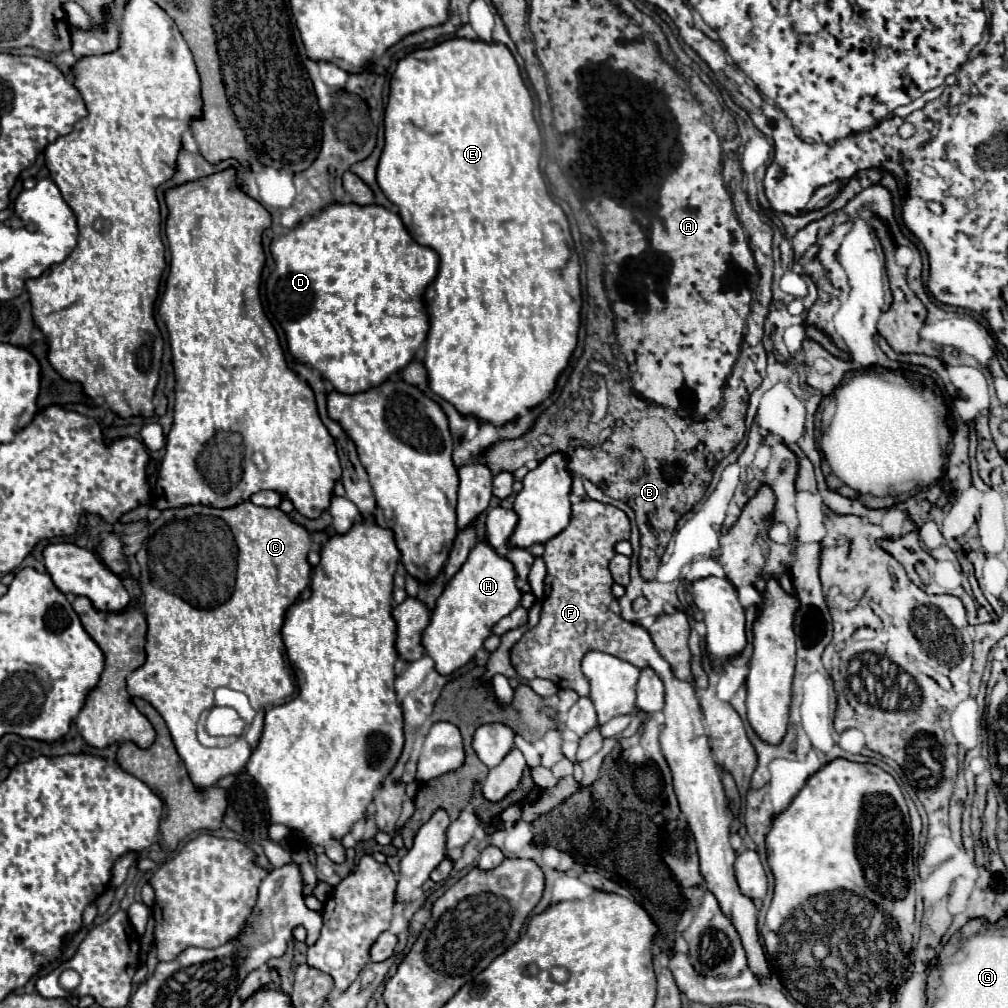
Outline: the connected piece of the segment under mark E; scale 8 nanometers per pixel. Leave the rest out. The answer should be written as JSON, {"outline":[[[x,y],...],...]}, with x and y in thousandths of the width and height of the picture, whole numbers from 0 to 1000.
{"outline":[[[449,37],[434,43],[426,49],[412,49],[404,53],[396,63],[386,82],[386,100],[382,108],[382,146],[374,166],[374,182],[382,195],[396,205],[396,213],[410,233],[410,237],[430,247],[436,253],[436,271],[432,279],[422,289],[422,303],[426,305],[426,332],[422,348],[422,364],[426,374],[426,384],[430,390],[438,392],[441,398],[453,404],[455,410],[467,412],[475,418],[485,418],[487,422],[499,422],[509,418],[515,410],[531,404],[551,384],[555,370],[563,364],[568,346],[572,344],[574,311],[576,311],[576,281],[574,281],[574,257],[568,247],[564,219],[559,207],[547,197],[537,168],[537,132],[529,116],[529,96],[517,76],[515,64],[499,43],[481,43],[477,39],[457,39]]]}

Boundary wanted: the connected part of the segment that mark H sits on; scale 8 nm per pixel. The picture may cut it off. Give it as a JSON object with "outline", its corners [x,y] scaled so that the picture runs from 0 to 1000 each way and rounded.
{"outline":[[[483,535],[467,545],[459,563],[441,580],[432,598],[428,618],[420,626],[422,648],[432,656],[432,664],[438,666],[438,670],[445,670],[469,654],[479,642],[479,636],[487,630],[489,620],[515,602],[517,584],[511,576],[513,568],[509,559],[495,553]]]}

